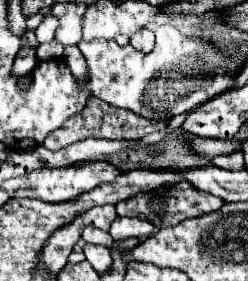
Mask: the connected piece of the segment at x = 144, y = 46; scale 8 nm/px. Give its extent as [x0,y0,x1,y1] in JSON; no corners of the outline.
[131,29,155,53]

